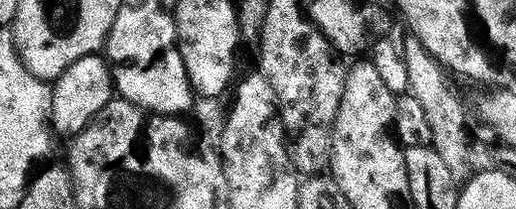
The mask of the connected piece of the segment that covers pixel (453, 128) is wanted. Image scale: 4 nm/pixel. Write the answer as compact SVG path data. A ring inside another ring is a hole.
M405 36L406 43L406 75L408 92L422 103L426 119L430 122L432 148L442 155L446 167L450 167L450 175L458 183L464 183L472 176L472 137L468 134L468 113L464 110L464 101L456 94L452 86L453 78L448 69L436 61L434 55L426 49L417 37Z

